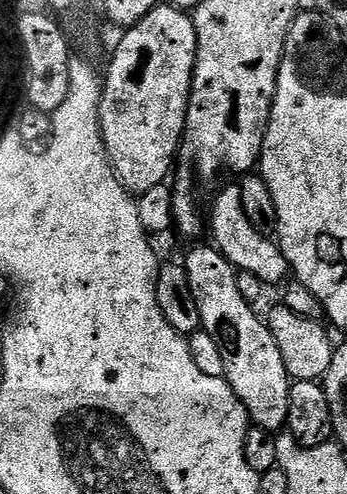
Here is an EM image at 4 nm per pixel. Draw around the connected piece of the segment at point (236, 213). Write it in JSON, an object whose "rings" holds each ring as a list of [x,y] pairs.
{"rings":[[[238,184],[227,185],[215,197],[211,205],[211,221],[209,217],[210,240],[223,258],[234,265],[239,273],[257,275],[257,279],[264,286],[282,286],[289,277],[289,266],[285,255],[280,251],[278,244],[267,237],[253,223],[249,223],[249,215],[245,215],[245,207],[241,203],[241,191]]]}

